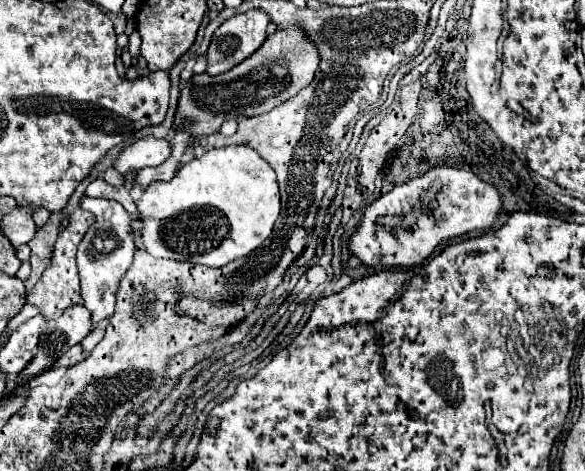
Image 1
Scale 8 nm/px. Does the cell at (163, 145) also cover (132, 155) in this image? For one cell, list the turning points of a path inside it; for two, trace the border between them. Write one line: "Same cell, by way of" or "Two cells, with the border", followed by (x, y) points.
Same cell, by way of (147, 149)

